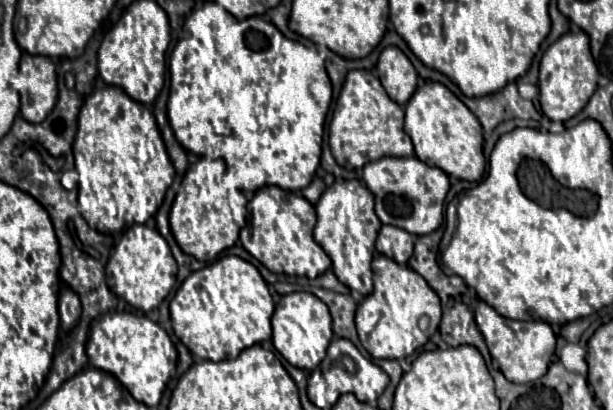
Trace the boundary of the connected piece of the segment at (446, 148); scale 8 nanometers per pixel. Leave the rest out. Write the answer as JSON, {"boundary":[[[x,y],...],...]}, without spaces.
{"boundary":[[[426,82],[406,104],[404,132],[414,144],[416,158],[428,166],[444,170],[458,180],[478,182],[484,174],[486,160],[482,154],[482,126],[478,118],[442,84]]]}

